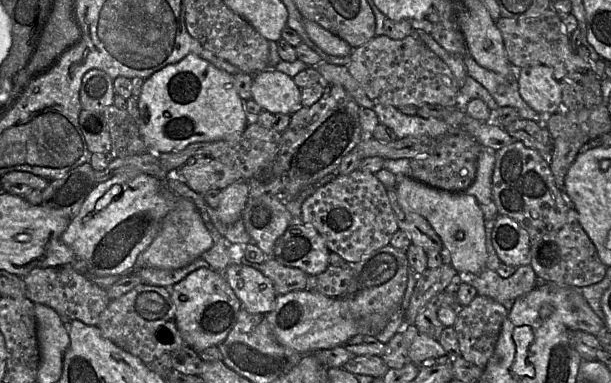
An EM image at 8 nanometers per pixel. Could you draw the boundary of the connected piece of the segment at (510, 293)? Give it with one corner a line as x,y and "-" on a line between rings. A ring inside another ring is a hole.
530,265
519,266
508,278
502,278
494,270
484,269
478,275
456,275
445,290
456,294
462,282
469,283
479,295
497,301
509,311
515,300
528,294
537,286
538,279

